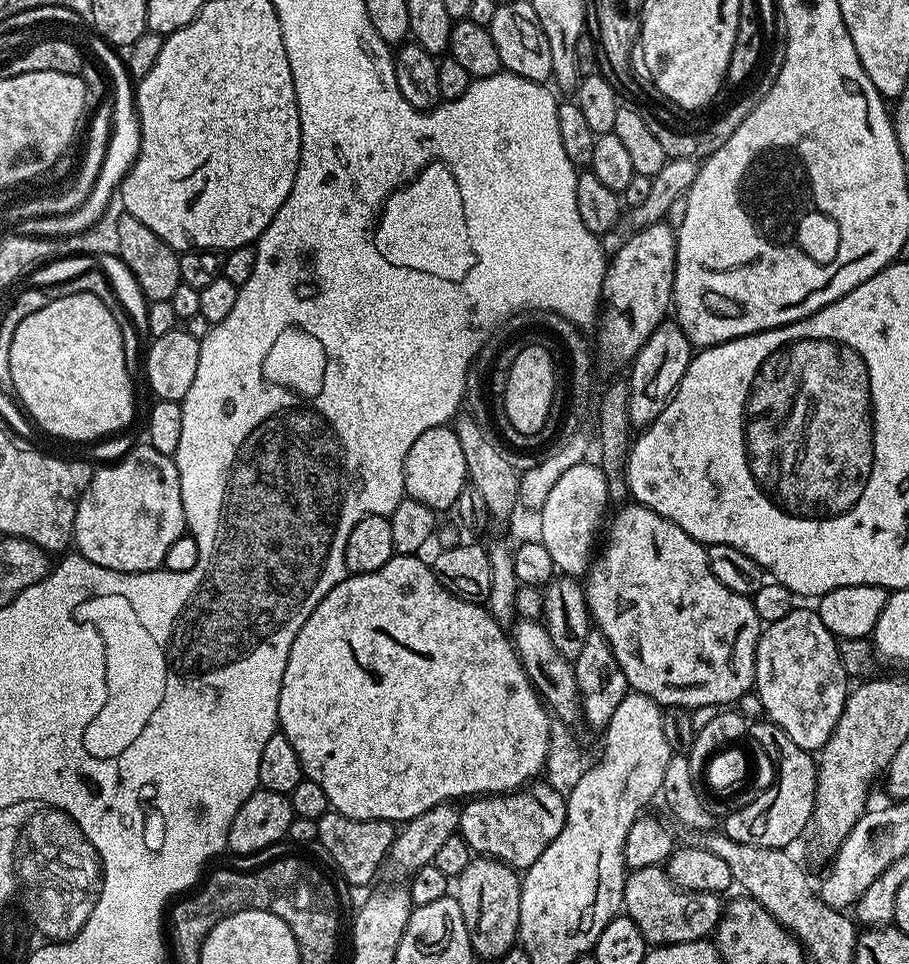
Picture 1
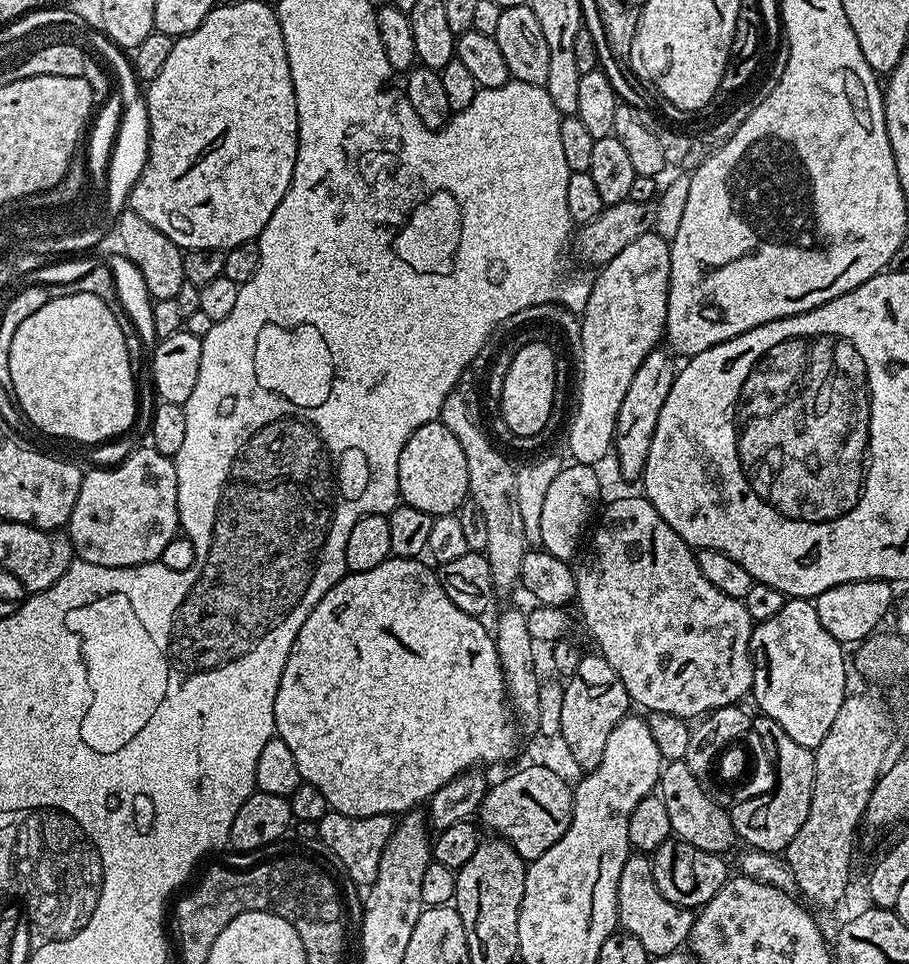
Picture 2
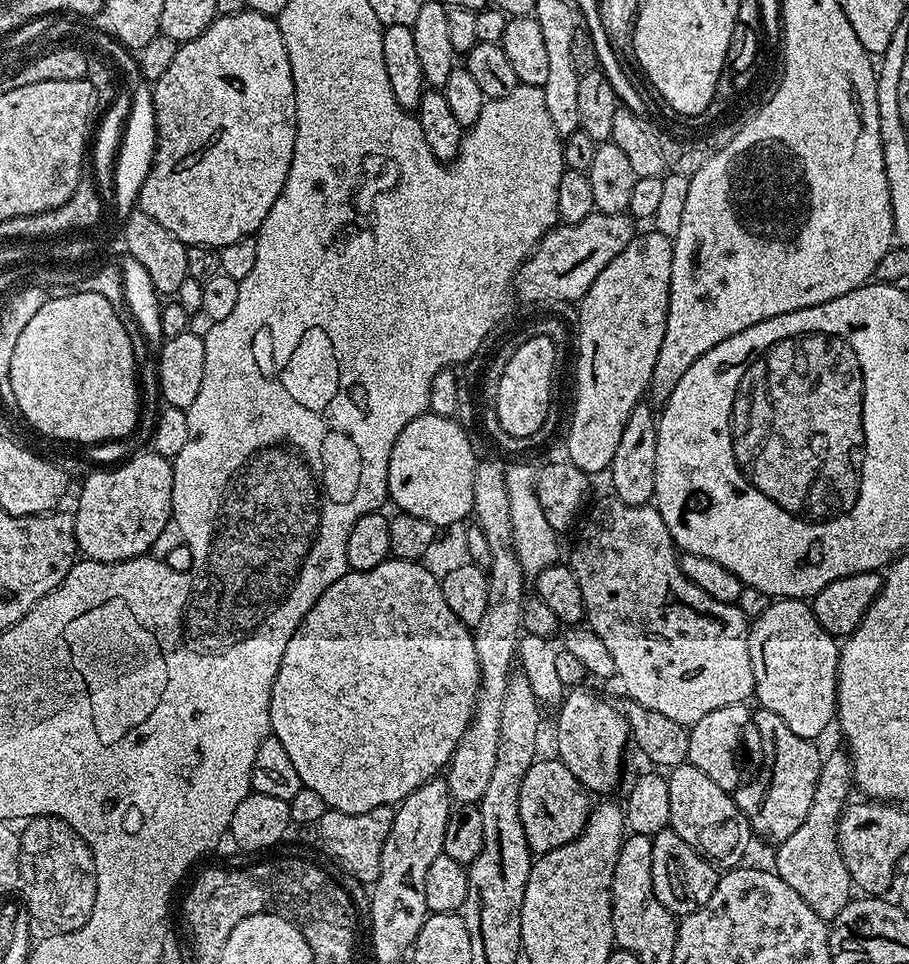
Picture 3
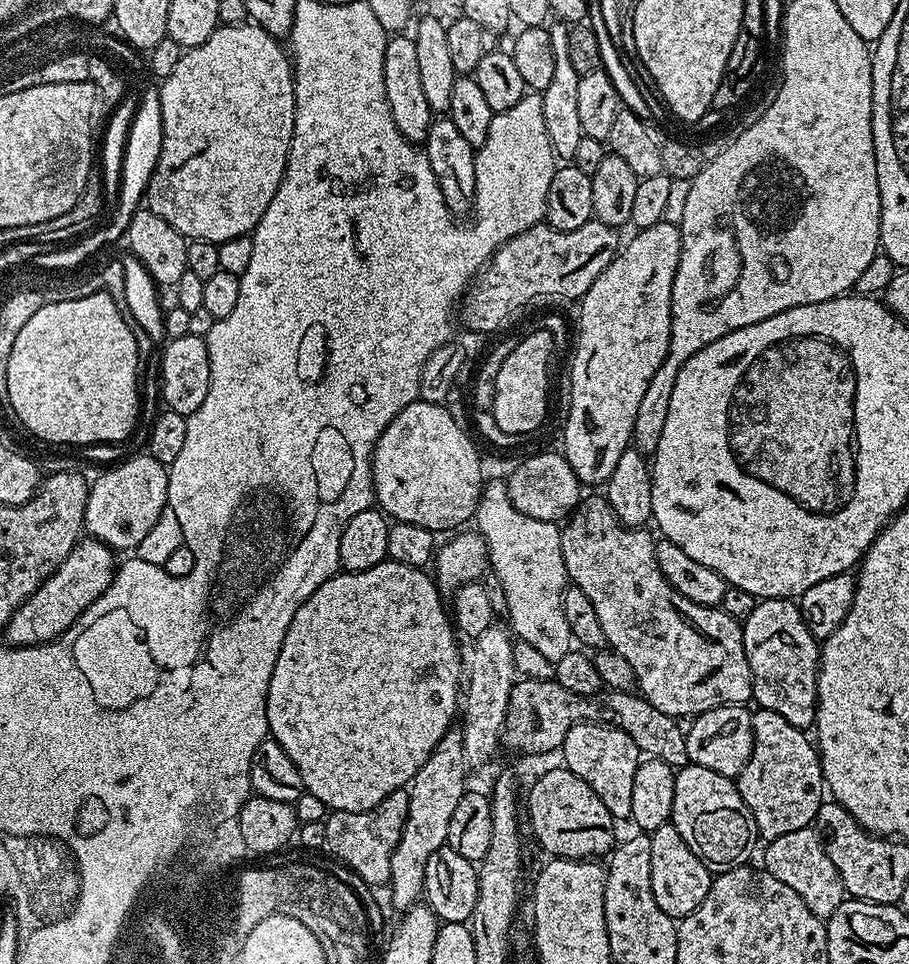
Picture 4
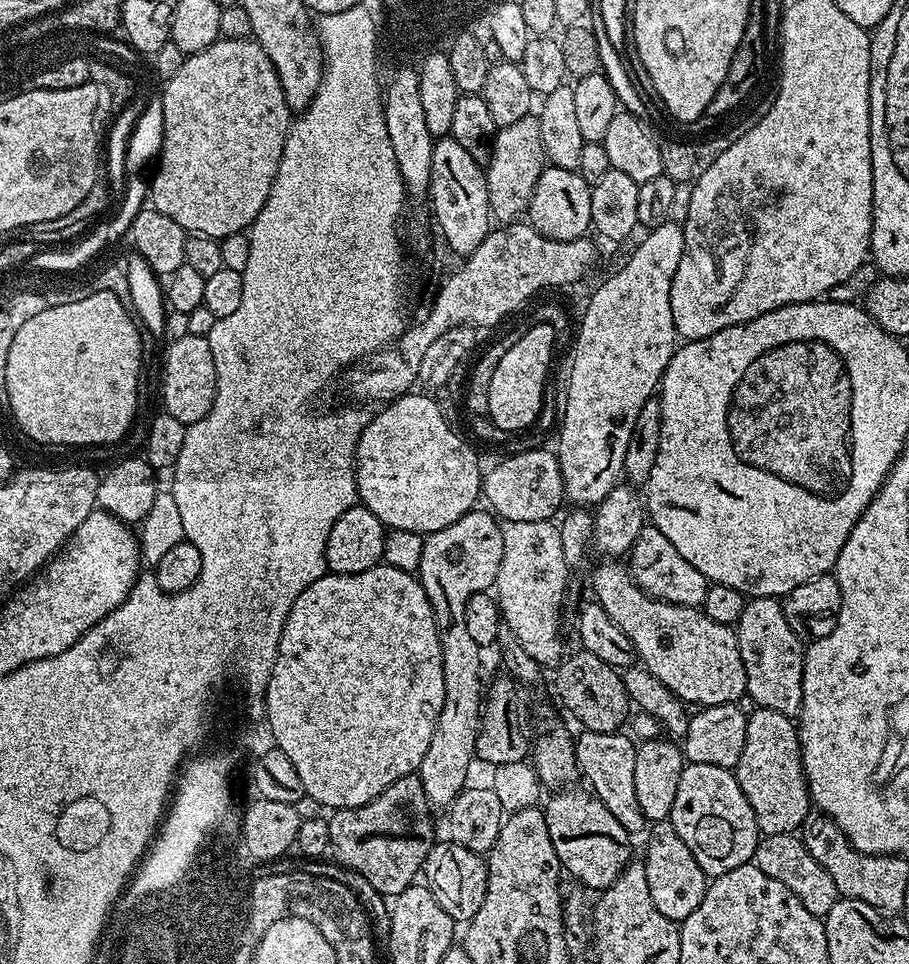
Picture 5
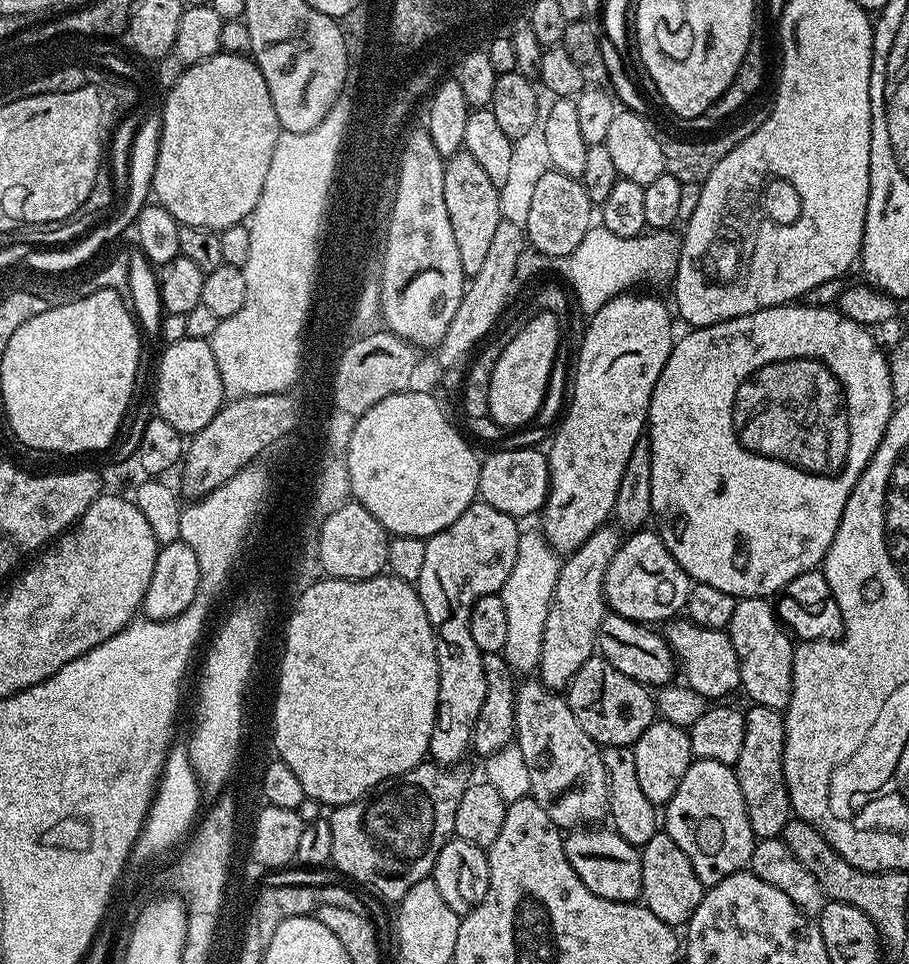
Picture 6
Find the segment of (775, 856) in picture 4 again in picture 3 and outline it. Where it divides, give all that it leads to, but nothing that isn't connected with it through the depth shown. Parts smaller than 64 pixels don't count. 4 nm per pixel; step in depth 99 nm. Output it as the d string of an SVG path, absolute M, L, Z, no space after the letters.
M847 751L832 752L823 757L820 766L818 786L814 790L814 802L810 806L810 814L802 821L802 826L790 834L775 849L777 876L790 886L790 890L798 893L798 898L818 914L825 922L830 922L853 899L854 885L850 878L850 870L846 870L846 862L842 862L842 850L838 846L836 827L838 818L844 811L845 801L849 799L848 791L853 791L852 762Z

